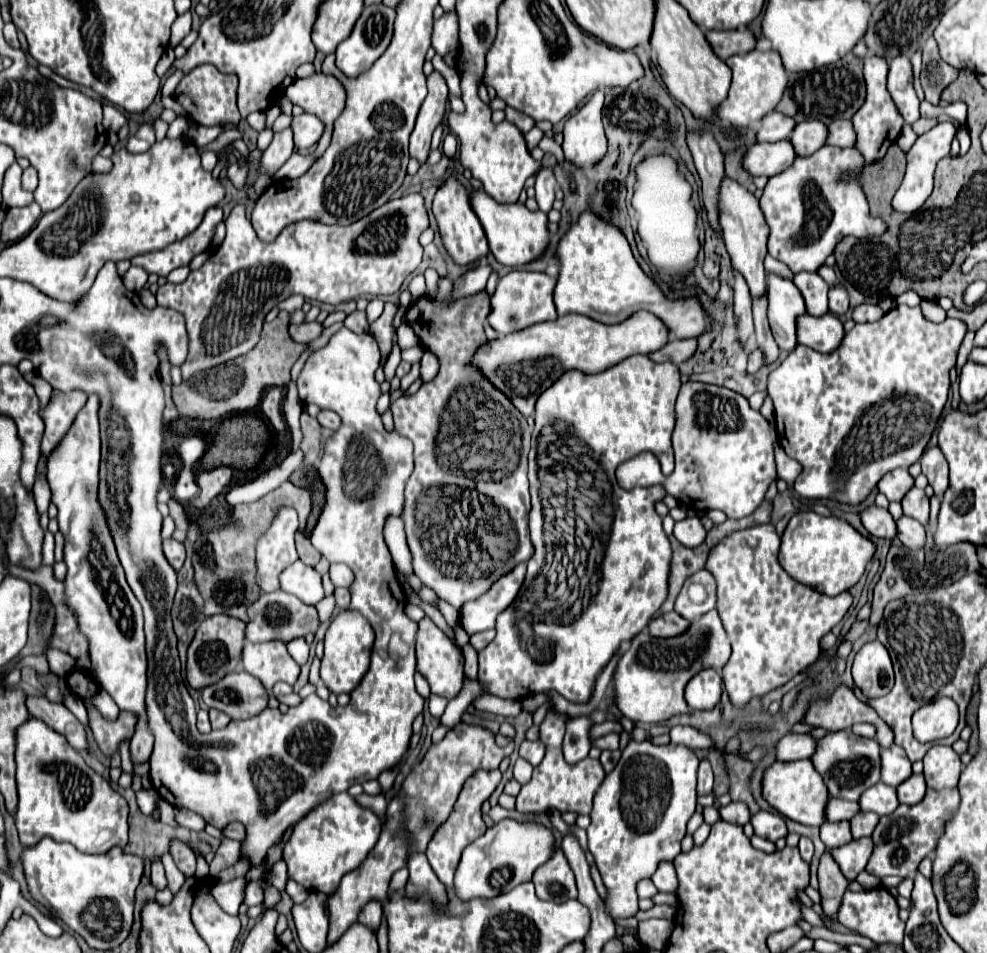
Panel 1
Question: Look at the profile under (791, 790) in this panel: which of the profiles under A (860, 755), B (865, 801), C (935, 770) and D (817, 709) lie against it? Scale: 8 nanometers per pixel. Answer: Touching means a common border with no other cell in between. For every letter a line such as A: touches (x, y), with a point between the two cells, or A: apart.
A: touches (820, 776)
B: apart
C: apart
D: apart

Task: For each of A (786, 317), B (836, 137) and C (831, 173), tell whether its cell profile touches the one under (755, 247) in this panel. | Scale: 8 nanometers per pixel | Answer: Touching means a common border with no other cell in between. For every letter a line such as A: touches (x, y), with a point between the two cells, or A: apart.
A: touches (765, 282)
B: apart
C: touches (765, 225)

